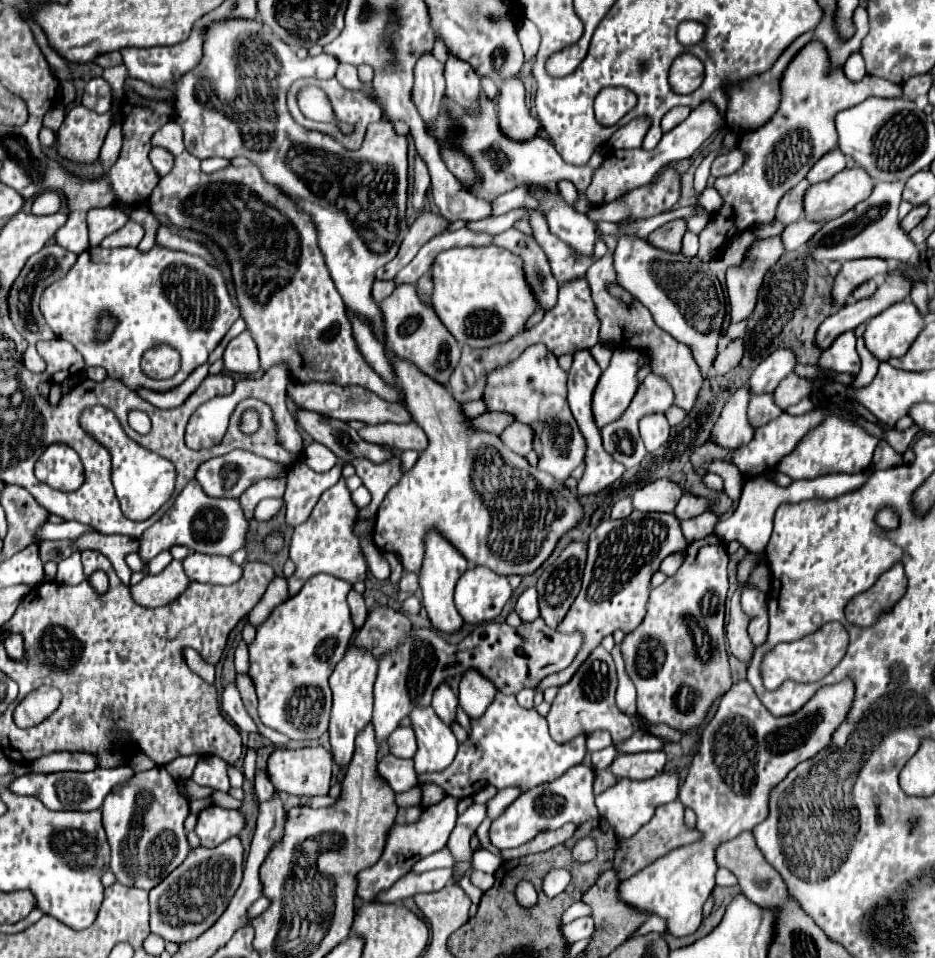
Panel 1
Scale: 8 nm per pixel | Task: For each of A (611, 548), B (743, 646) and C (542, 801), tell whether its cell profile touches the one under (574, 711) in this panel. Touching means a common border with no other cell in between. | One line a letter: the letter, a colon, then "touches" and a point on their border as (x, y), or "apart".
A: touches (579, 665)
B: apart
C: apart

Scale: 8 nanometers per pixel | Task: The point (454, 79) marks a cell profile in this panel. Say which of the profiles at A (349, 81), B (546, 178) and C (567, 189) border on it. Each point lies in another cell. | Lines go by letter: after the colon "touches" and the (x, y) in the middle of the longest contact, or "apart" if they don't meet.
A: apart
B: touches (475, 103)
C: apart

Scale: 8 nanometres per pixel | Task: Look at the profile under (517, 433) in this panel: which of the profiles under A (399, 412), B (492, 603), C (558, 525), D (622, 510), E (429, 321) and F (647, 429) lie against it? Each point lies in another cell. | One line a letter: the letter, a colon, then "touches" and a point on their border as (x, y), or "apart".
A: apart
B: apart
C: touches (509, 447)
D: apart
E: apart
F: apart

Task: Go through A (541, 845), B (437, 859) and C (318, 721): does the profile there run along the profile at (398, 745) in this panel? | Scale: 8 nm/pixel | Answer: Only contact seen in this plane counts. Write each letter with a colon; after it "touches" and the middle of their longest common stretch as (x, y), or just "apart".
A: apart
B: apart
C: apart

